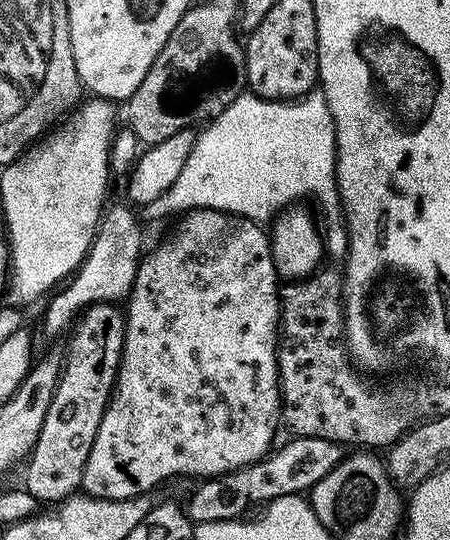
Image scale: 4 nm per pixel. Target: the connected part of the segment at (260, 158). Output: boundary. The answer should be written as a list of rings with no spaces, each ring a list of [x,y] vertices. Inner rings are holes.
[[[314,90],[296,100],[264,100],[261,96],[242,94],[211,121],[200,129],[194,148],[183,165],[179,178],[157,200],[144,205],[144,219],[157,220],[161,212],[184,214],[190,208],[214,208],[230,212],[248,220],[269,222],[278,214],[296,205],[296,200],[314,196],[319,207],[330,220],[329,229],[324,229],[324,243],[328,251],[338,258],[346,255],[349,237],[345,231],[341,195],[337,193],[337,135],[331,110],[320,90]]]

